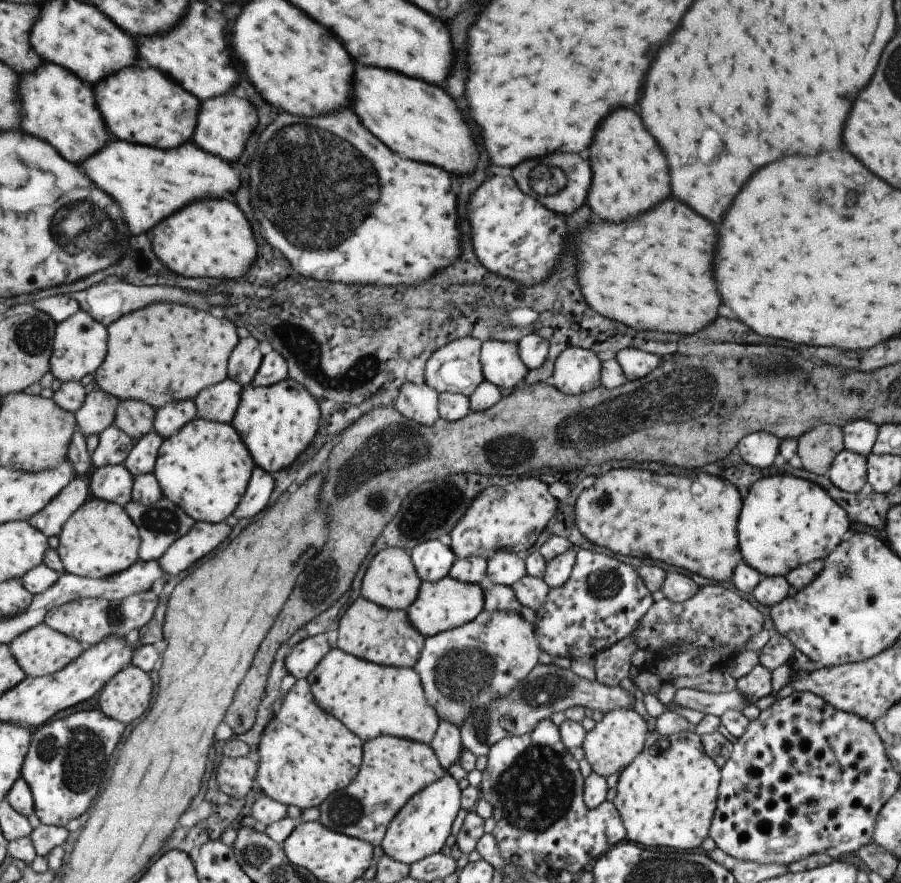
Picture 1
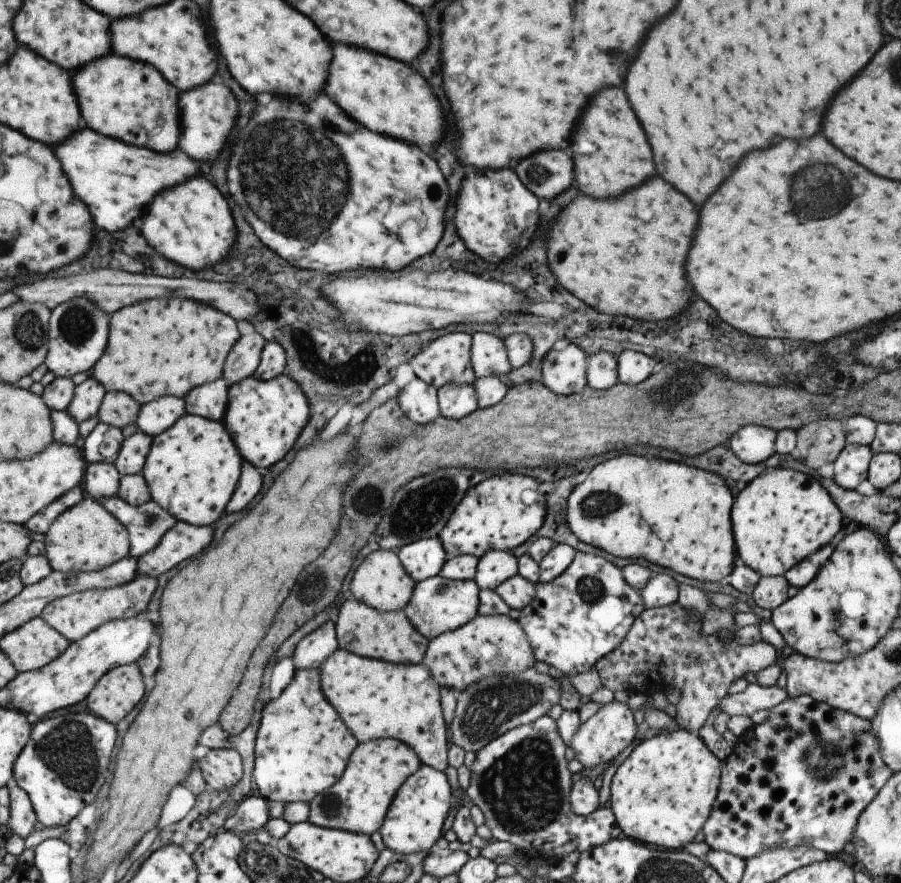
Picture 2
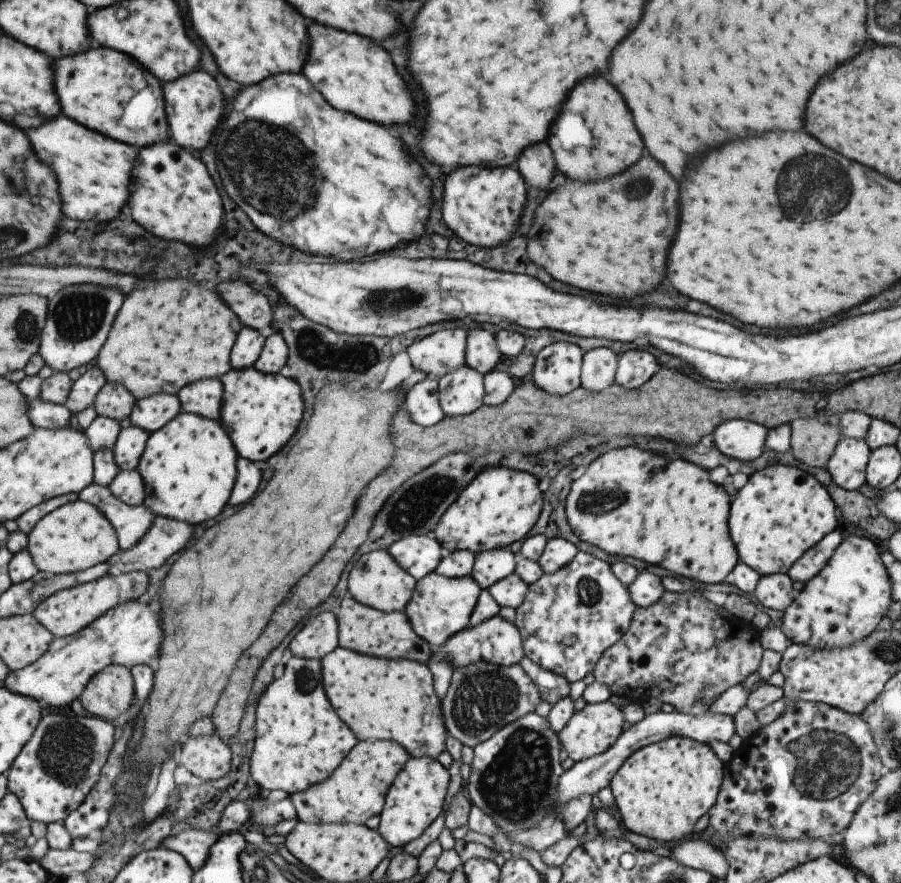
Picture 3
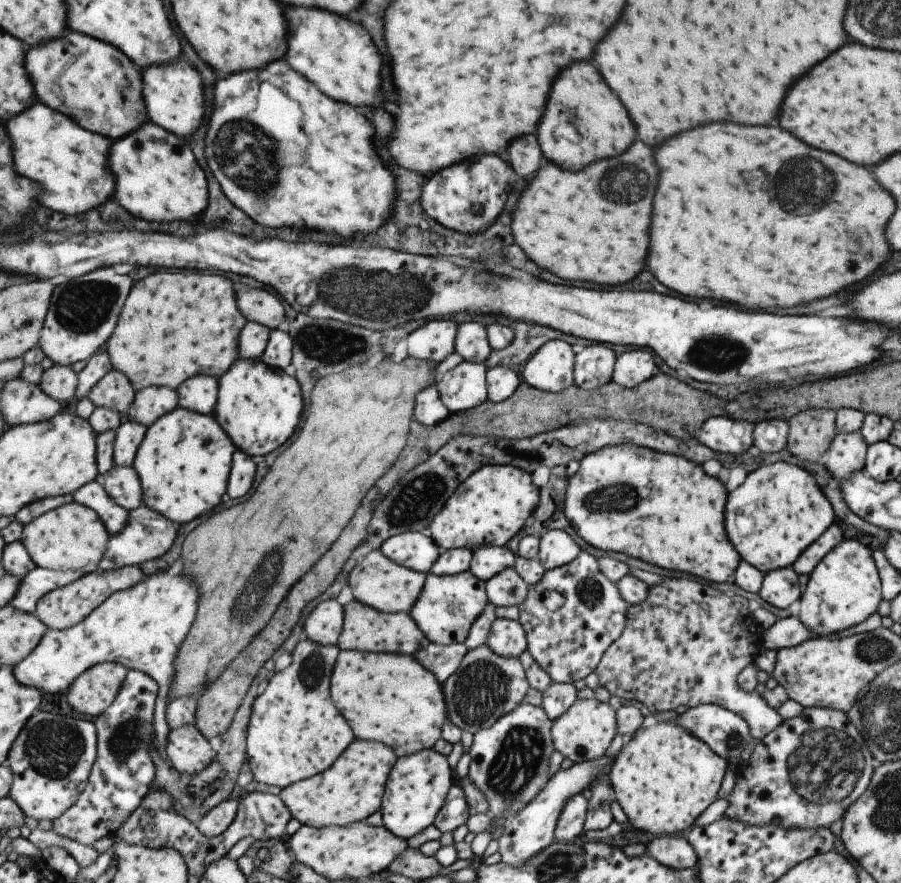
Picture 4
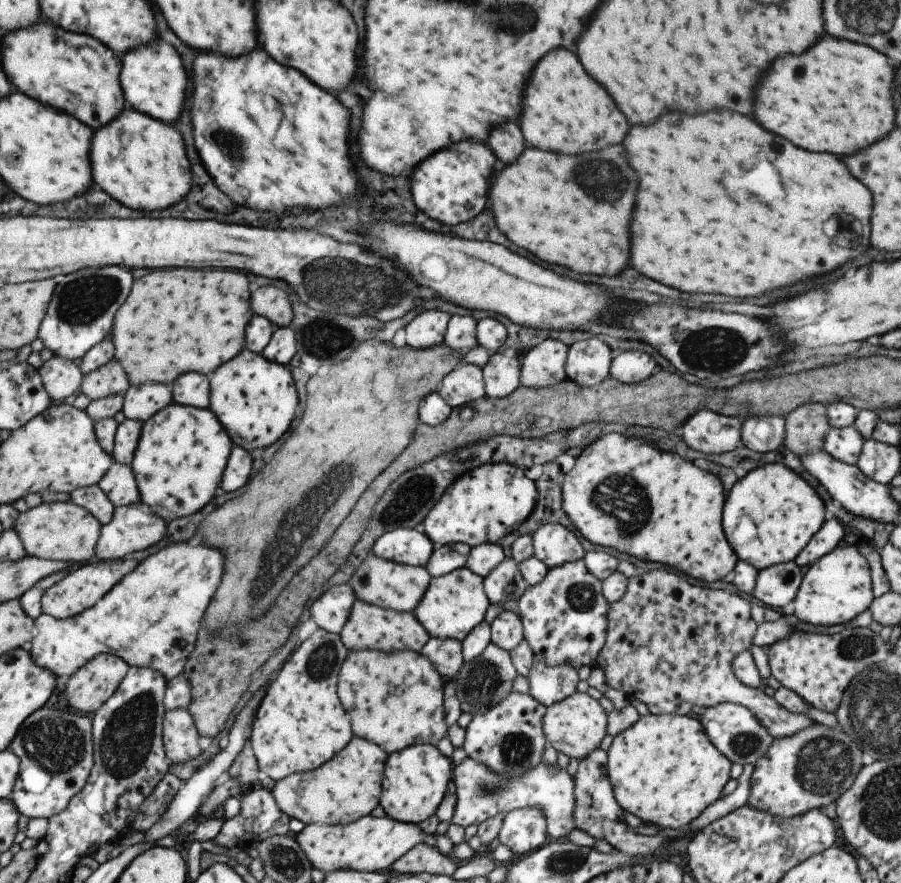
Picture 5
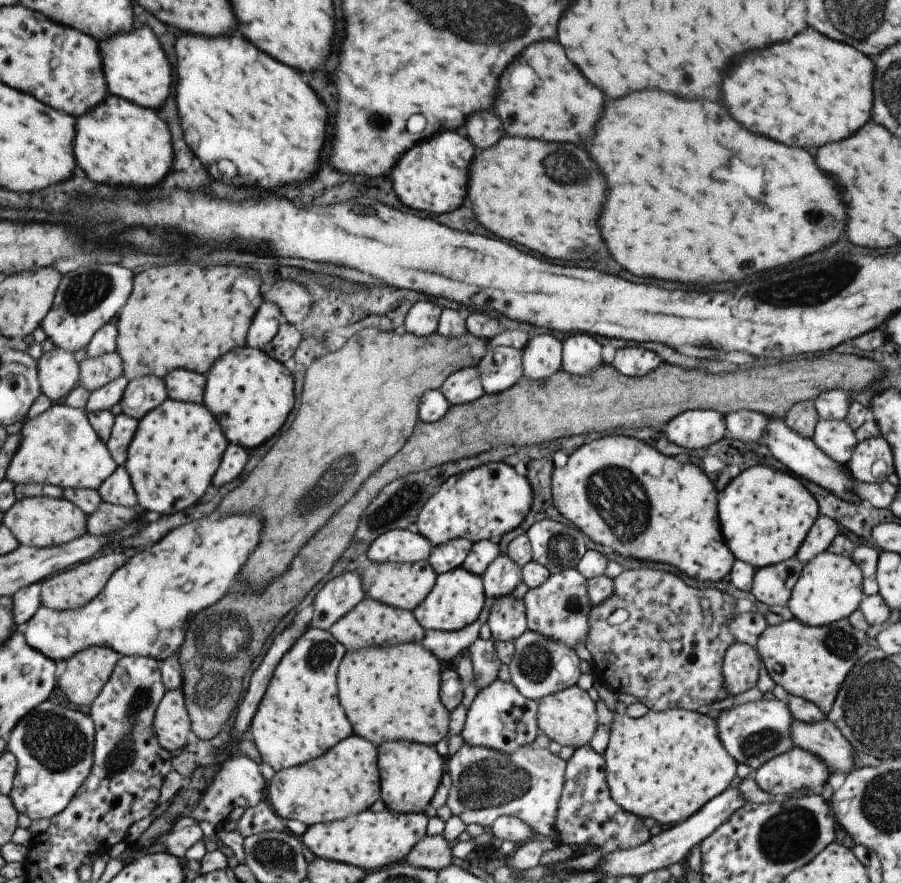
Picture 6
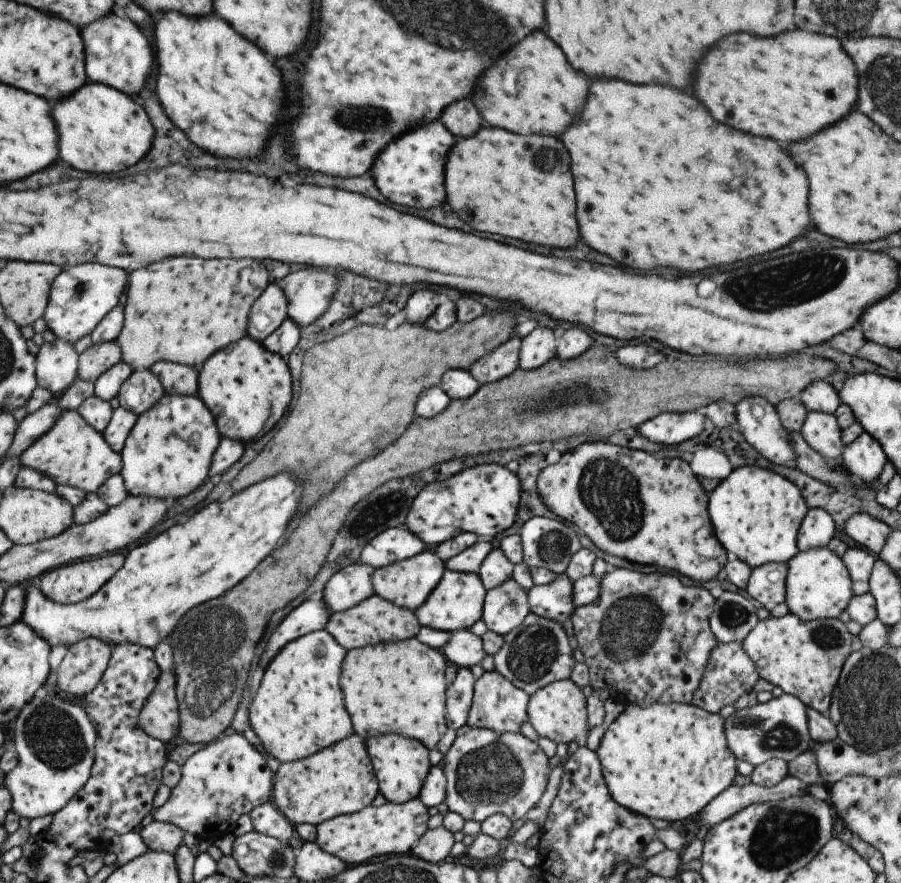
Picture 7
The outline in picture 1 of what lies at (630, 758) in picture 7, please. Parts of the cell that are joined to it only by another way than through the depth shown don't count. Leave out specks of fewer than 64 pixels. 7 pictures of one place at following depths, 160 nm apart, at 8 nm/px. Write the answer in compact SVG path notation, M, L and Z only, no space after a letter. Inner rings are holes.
M693 729L665 738L655 731L650 732L641 752L620 772L612 800L626 832L625 840L645 847L645 850L697 850L697 854L706 854L699 849L699 845L708 837L719 794L719 783L720 768L705 754L699 734Z

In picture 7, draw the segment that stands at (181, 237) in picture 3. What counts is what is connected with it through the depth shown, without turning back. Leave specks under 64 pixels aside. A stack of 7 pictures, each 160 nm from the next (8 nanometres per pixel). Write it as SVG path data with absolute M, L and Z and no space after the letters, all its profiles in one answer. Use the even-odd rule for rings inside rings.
M87 81L71 92L69 100L59 100L53 106L53 116L61 124L61 158L73 168L91 174L111 174L133 166L151 148L153 126L146 112L127 94Z

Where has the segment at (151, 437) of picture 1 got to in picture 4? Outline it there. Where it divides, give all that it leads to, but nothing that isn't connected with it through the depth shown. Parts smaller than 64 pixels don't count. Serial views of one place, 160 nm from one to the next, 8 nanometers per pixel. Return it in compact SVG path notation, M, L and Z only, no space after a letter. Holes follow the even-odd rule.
M135 421L120 424L114 430L112 446L112 459L115 465L131 467L141 440L143 440L146 427Z

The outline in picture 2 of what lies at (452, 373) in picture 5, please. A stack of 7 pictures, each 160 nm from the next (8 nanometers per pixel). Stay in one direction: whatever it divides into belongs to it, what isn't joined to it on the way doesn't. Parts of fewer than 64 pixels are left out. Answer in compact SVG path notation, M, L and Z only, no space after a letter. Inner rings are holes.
M447 383L436 390L438 411L441 417L460 419L478 408L474 386Z

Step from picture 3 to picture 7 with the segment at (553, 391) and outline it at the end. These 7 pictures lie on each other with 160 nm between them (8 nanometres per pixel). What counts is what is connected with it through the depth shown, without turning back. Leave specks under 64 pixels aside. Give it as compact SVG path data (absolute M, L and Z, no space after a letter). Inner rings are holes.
M534 328L520 340L518 368L530 371L556 356L557 333L547 328Z

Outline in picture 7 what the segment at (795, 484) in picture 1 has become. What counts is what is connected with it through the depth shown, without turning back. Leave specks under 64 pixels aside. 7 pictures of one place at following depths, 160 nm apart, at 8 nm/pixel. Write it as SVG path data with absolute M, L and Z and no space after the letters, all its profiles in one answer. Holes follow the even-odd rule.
M757 465L734 468L733 472L724 478L723 482L719 482L719 486L709 494L707 502L709 502L707 512L715 538L727 553L737 556L751 569L765 563L786 563L798 553L796 545L798 528L808 511L808 506L799 489L783 476Z

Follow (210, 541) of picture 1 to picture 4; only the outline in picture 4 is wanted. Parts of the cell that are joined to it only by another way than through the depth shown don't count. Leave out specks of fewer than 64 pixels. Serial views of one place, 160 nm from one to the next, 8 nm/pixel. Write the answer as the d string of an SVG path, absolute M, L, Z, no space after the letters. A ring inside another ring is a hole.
M141 504L128 511L128 522L124 530L118 535L109 536L106 551L96 567L101 571L110 571L125 565L140 565L145 561L160 557L170 549L178 528L179 524Z

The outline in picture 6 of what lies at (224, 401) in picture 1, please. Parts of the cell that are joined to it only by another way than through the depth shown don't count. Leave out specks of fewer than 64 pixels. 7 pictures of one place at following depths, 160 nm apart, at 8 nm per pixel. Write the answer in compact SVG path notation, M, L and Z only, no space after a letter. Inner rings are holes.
M173 370L165 376L167 398L186 403L202 404L206 375L189 370Z

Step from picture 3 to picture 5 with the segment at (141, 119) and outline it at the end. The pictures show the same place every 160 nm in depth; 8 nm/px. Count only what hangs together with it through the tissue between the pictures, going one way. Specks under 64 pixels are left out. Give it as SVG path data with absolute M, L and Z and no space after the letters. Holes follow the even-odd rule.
M41 19L35 28L9 32L5 38L5 70L13 76L17 90L49 104L59 112L77 116L91 128L105 126L127 107L120 87L121 58L99 40L61 30L52 21Z

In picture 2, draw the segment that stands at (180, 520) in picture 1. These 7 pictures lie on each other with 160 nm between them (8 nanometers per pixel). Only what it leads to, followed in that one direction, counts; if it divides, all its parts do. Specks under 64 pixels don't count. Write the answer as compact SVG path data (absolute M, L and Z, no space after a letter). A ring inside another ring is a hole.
M118 496L97 501L101 503L128 532L128 556L137 557L153 550L161 540L162 534L168 531L178 520L161 508L155 501L140 505L130 505Z

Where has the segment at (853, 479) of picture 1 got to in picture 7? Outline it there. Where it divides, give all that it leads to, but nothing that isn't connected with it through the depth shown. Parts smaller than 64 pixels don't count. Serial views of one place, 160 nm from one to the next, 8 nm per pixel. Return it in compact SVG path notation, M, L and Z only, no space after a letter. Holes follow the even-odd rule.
M808 411L800 435L803 440L829 462L838 462L844 449L834 415Z

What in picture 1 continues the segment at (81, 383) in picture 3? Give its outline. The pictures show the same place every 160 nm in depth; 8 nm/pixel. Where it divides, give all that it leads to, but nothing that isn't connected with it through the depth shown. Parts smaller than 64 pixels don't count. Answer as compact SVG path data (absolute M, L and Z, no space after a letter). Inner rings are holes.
M90 386L79 411L73 414L77 429L86 437L88 434L98 435L102 430L114 424L118 398L101 389Z

